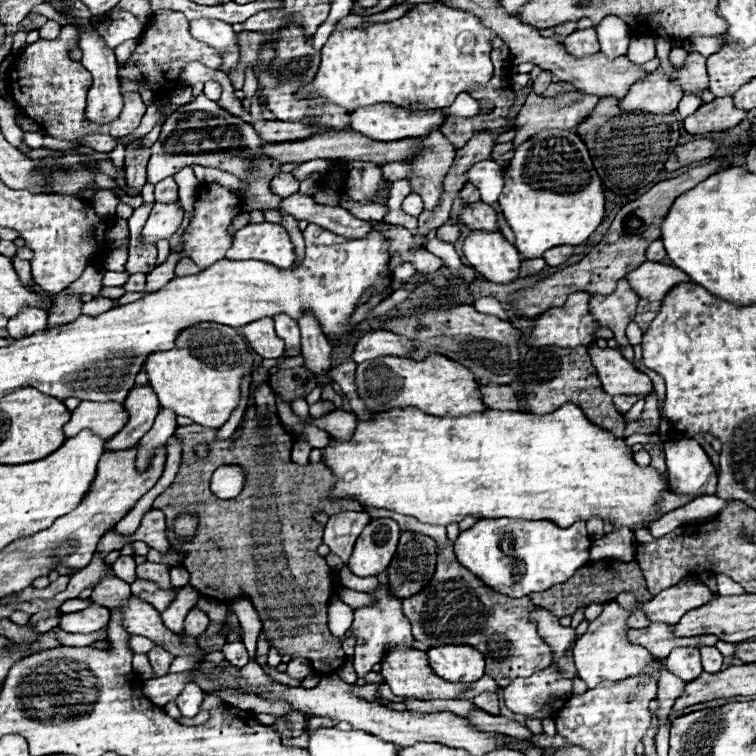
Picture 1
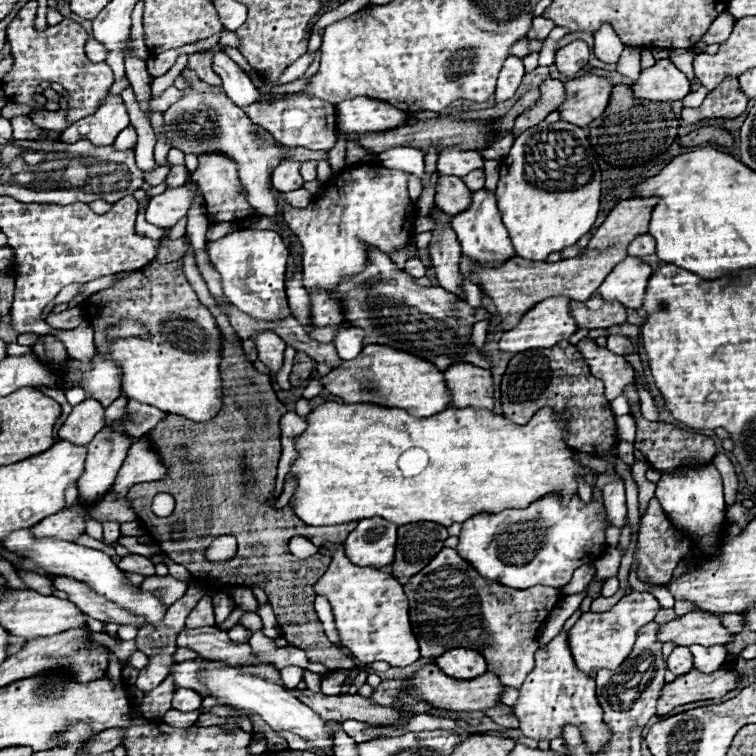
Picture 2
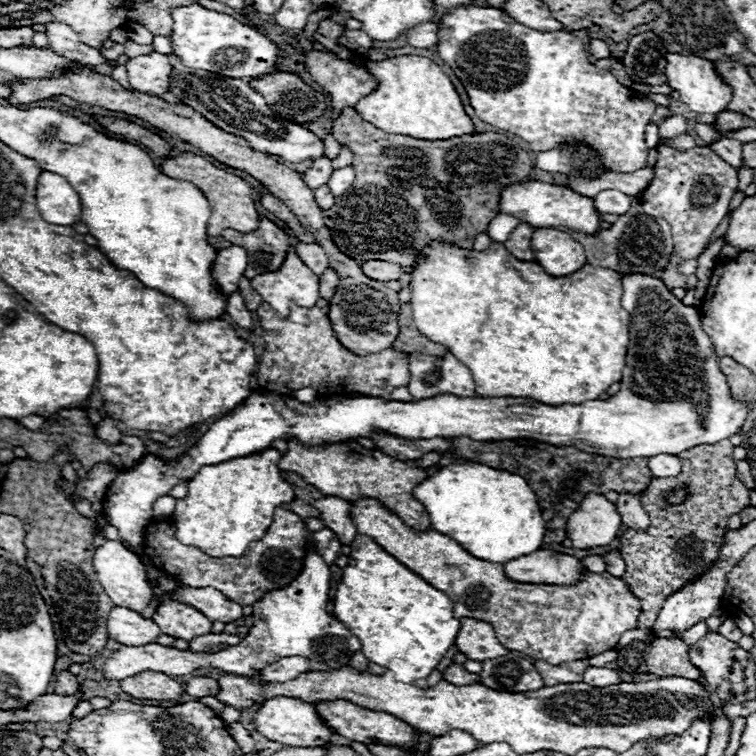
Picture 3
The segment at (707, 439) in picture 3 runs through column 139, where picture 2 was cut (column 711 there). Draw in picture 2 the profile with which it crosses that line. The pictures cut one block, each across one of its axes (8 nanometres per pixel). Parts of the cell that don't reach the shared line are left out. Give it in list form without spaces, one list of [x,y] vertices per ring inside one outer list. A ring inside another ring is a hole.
[[[714,464],[694,470],[682,470],[676,474],[662,474],[656,484],[656,498],[670,522],[676,528],[686,530],[702,552],[710,550],[720,540],[720,530],[726,522],[726,502],[722,494],[722,478]]]

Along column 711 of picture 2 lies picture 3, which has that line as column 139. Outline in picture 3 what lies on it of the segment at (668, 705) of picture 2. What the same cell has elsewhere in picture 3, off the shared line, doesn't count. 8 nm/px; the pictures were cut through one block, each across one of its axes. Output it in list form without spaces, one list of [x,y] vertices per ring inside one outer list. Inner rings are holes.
[[[144,670],[142,674],[122,680],[120,688],[128,696],[144,700],[178,700],[184,692],[174,678],[154,670]]]

